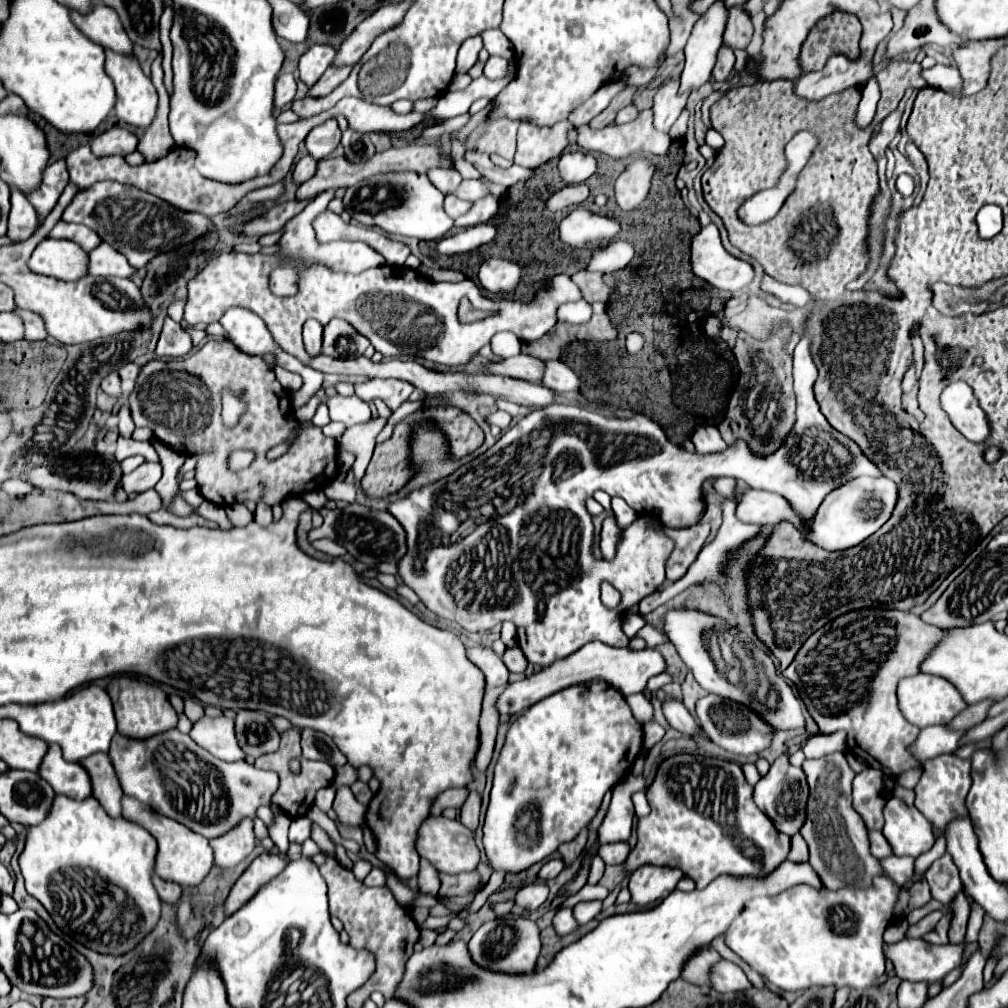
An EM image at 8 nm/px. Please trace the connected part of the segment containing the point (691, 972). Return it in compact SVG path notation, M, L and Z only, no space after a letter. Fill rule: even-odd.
M709 947L707 949L701 949L697 953L697 957L693 957L685 965L681 977L685 981L691 981L693 985L709 985L709 981L705 979L705 975L709 973L711 965L715 965L715 961L719 961L719 959L721 959L721 955L715 949L709 949Z

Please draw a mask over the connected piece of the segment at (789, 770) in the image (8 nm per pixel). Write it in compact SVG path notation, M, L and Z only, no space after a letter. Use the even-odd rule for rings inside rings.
M781 755L779 759L775 759L775 763L771 765L769 773L765 777L759 779L759 783L755 785L755 805L773 821L775 829L787 835L793 835L799 831L799 825L803 825L803 809L807 805L807 779L801 767L793 767L789 763L789 759L785 755Z

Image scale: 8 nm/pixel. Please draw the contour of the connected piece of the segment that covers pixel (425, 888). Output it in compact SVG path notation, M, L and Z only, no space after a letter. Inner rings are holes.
M420 858L419 873L417 873L417 889L425 895L435 895L439 891L437 869L424 858Z

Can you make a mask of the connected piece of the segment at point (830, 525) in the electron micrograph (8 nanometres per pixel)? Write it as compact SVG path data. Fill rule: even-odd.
M857 477L833 489L811 523L811 541L827 551L843 551L873 535L889 517L897 501L897 485L887 477Z

